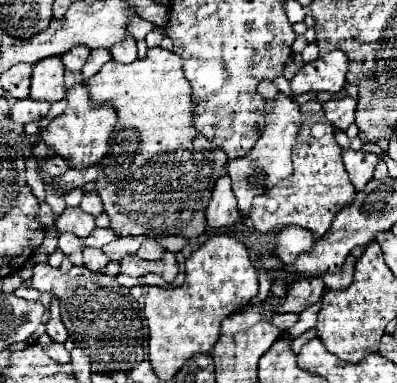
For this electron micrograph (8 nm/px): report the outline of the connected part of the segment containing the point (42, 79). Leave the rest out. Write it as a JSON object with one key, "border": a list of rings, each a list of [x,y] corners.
{"border":[[[48,57],[34,63],[30,97],[40,101],[60,101],[66,95],[62,57]]]}

